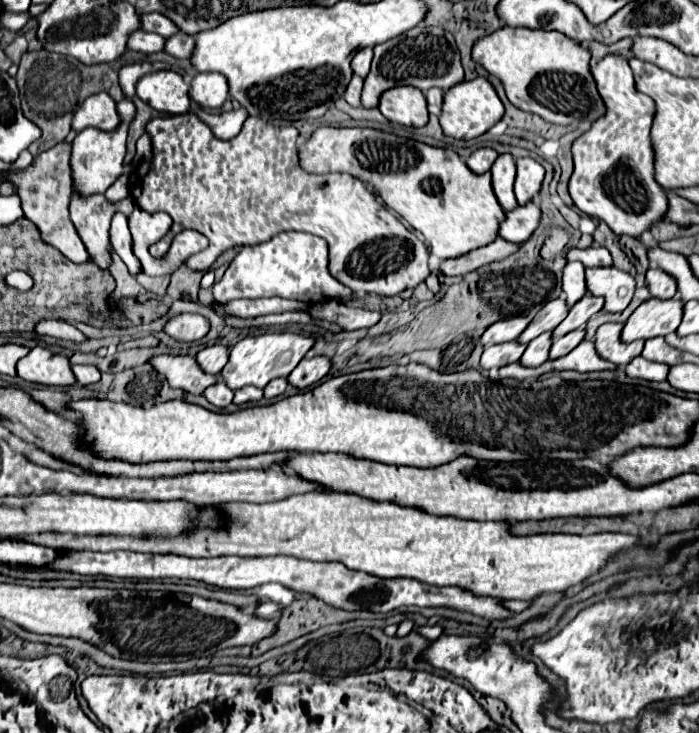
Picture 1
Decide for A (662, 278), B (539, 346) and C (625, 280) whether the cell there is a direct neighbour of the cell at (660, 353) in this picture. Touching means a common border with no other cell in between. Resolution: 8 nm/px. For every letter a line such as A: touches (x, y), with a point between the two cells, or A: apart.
A: apart
B: apart
C: apart

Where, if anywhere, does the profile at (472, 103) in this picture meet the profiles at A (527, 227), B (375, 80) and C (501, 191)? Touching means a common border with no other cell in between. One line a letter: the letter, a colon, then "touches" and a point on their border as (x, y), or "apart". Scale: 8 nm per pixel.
A: apart
B: touches (454, 85)
C: apart

